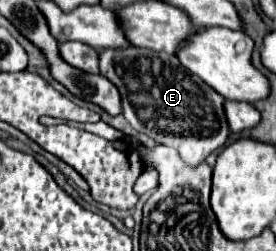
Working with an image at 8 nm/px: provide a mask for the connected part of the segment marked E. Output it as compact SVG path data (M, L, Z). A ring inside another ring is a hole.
M129 46L129 48L105 48L99 52L99 70L105 78L109 78L123 98L123 116L125 120L139 132L145 132L149 138L173 146L179 150L181 158L191 166L203 162L213 150L221 148L229 136L229 126L223 110L223 98L211 88L201 82L195 74L189 74L179 62L177 56L169 56L165 52L155 52L149 48Z

